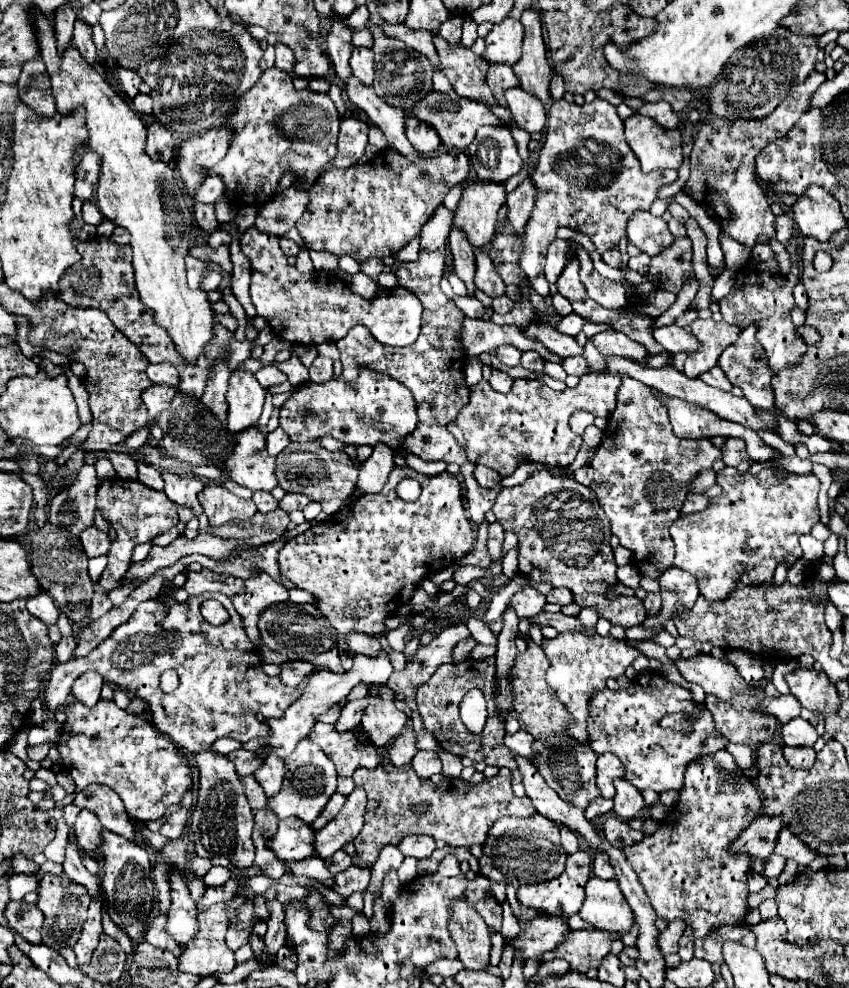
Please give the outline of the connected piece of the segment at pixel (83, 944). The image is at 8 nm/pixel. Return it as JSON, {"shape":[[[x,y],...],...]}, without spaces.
{"shape":[[[92,898],[90,906],[88,906],[88,918],[86,918],[86,922],[80,930],[80,938],[74,946],[74,952],[76,952],[80,966],[88,964],[88,960],[90,960],[90,956],[98,944],[98,938],[104,932],[104,928],[102,928],[102,914],[104,914],[102,906],[104,906],[102,898]]]}

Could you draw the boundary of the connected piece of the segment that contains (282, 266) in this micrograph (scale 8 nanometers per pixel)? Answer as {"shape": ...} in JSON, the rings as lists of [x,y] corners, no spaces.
{"shape":[[[256,226],[248,228],[240,240],[242,252],[252,262],[250,296],[258,316],[270,322],[274,336],[288,340],[290,344],[322,344],[326,340],[338,342],[356,324],[366,326],[374,338],[388,346],[410,346],[420,334],[420,300],[406,288],[384,288],[378,284],[378,292],[372,298],[362,298],[348,288],[342,280],[320,284],[318,276],[300,274],[288,264],[288,256],[280,250],[278,238],[260,232]]]}

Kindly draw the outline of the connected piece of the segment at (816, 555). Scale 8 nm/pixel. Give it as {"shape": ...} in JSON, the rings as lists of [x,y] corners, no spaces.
{"shape":[[[804,534],[800,538],[800,546],[804,550],[804,558],[810,562],[816,562],[822,558],[822,542],[818,542],[812,534]]]}

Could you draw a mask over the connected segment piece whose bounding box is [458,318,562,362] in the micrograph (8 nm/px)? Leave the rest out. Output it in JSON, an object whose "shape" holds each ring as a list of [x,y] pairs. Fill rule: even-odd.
{"shape":[[[464,318],[462,326],[460,326],[460,336],[458,336],[464,352],[468,358],[478,356],[482,352],[490,352],[502,344],[512,344],[518,350],[526,352],[526,350],[536,350],[540,352],[546,360],[550,362],[562,362],[560,356],[552,354],[550,350],[546,350],[540,342],[528,340],[522,334],[522,328],[516,326],[498,326],[494,322],[486,322],[482,318]]]}

